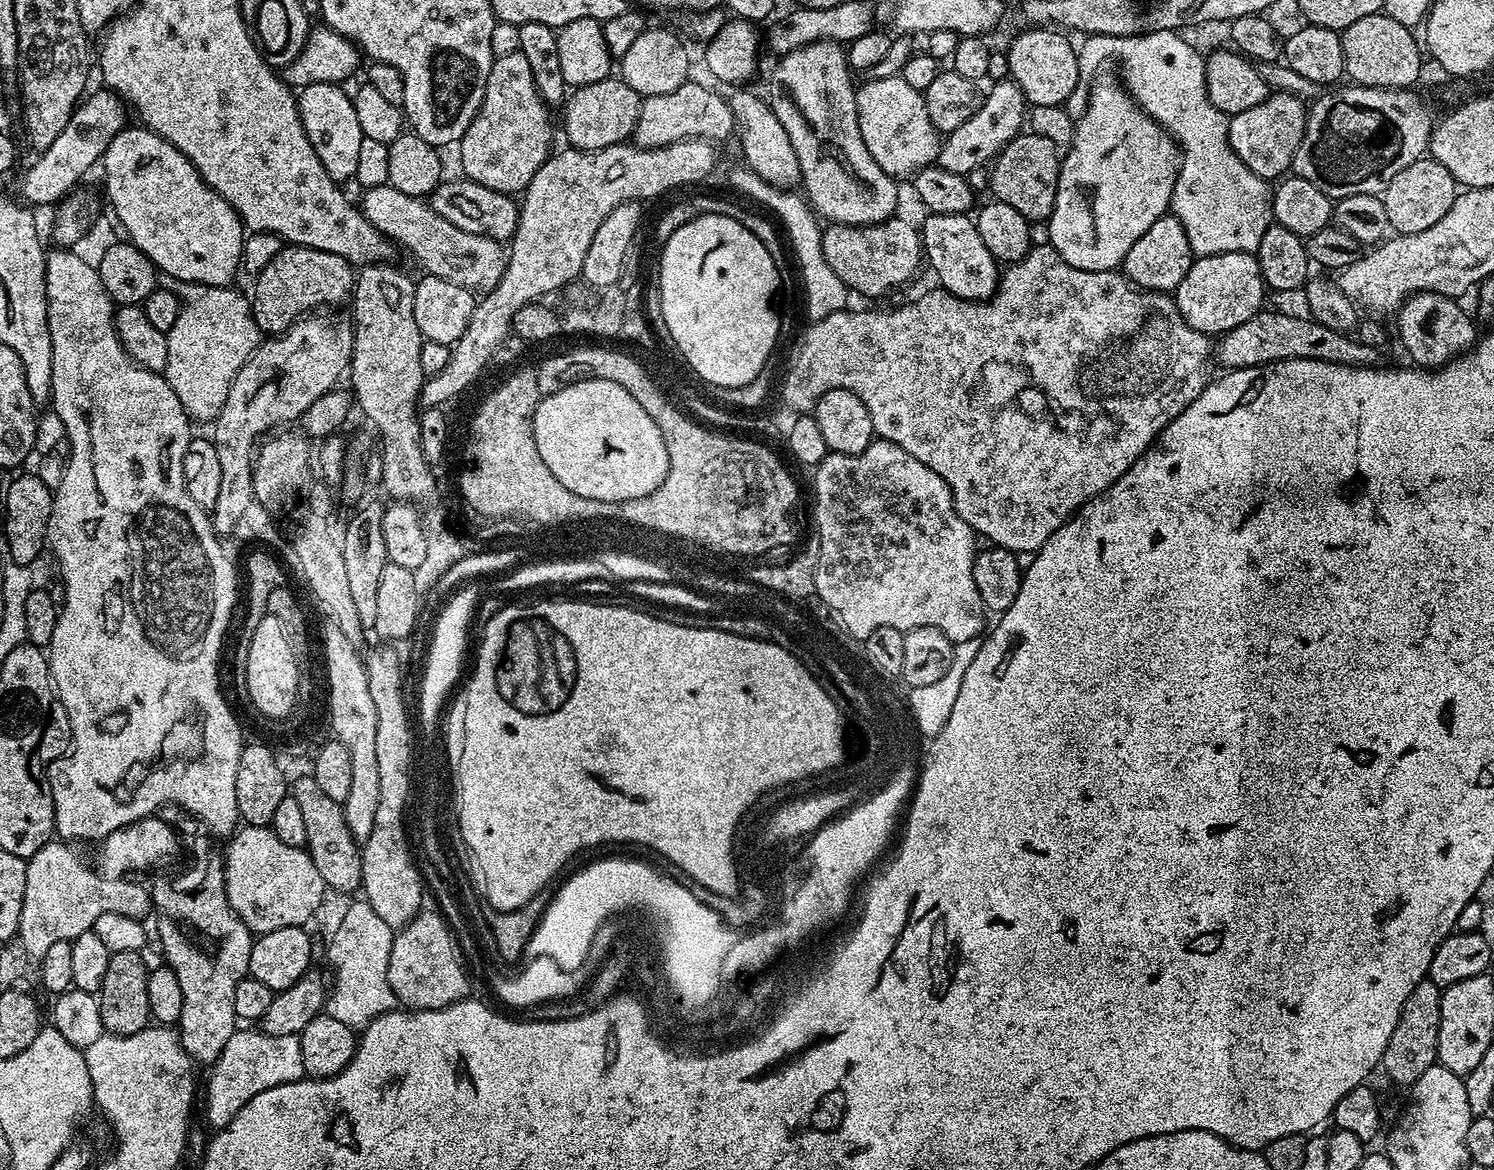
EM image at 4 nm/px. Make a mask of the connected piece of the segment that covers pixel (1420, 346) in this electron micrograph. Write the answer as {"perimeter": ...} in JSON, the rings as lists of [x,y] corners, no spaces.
{"perimeter":[[[1415,292],[1400,305],[1395,313],[1396,332],[1400,335],[1400,344],[1408,351],[1408,356],[1413,365],[1418,368],[1434,369],[1443,368],[1449,360],[1469,351],[1478,338],[1478,331],[1472,325],[1472,320],[1460,309],[1459,299],[1443,296],[1437,292]]]}

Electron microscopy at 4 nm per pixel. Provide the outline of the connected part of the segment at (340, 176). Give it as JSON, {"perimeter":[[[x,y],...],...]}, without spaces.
{"perimeter":[[[315,84],[299,89],[296,105],[302,118],[302,126],[306,130],[306,138],[310,138],[310,146],[314,146],[314,154],[318,154],[318,162],[326,166],[326,174],[337,182],[345,182],[360,171],[360,155],[362,154],[362,126],[358,122],[358,114],[354,111],[352,97],[339,84]]]}

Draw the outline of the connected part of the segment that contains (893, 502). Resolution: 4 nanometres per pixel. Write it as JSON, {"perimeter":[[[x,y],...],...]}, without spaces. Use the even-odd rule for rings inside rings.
{"perimeter":[[[873,439],[862,454],[838,454],[829,452],[821,464],[815,465],[816,472],[816,531],[814,536],[819,541],[817,550],[817,570],[815,595],[820,596],[819,603],[838,621],[853,641],[863,642],[872,630],[880,626],[892,626],[901,632],[909,632],[922,626],[934,626],[934,630],[942,630],[946,638],[950,638],[953,644],[966,642],[966,638],[980,636],[985,631],[984,616],[986,609],[982,598],[978,595],[978,586],[974,586],[974,558],[978,551],[978,537],[972,528],[958,514],[954,506],[954,498],[950,494],[950,486],[930,466],[918,462],[914,454],[906,454],[902,446],[898,446],[889,440]]]}

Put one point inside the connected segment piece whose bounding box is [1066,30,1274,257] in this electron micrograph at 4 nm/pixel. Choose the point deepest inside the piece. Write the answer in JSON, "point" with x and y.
{"point":[1224,207]}

